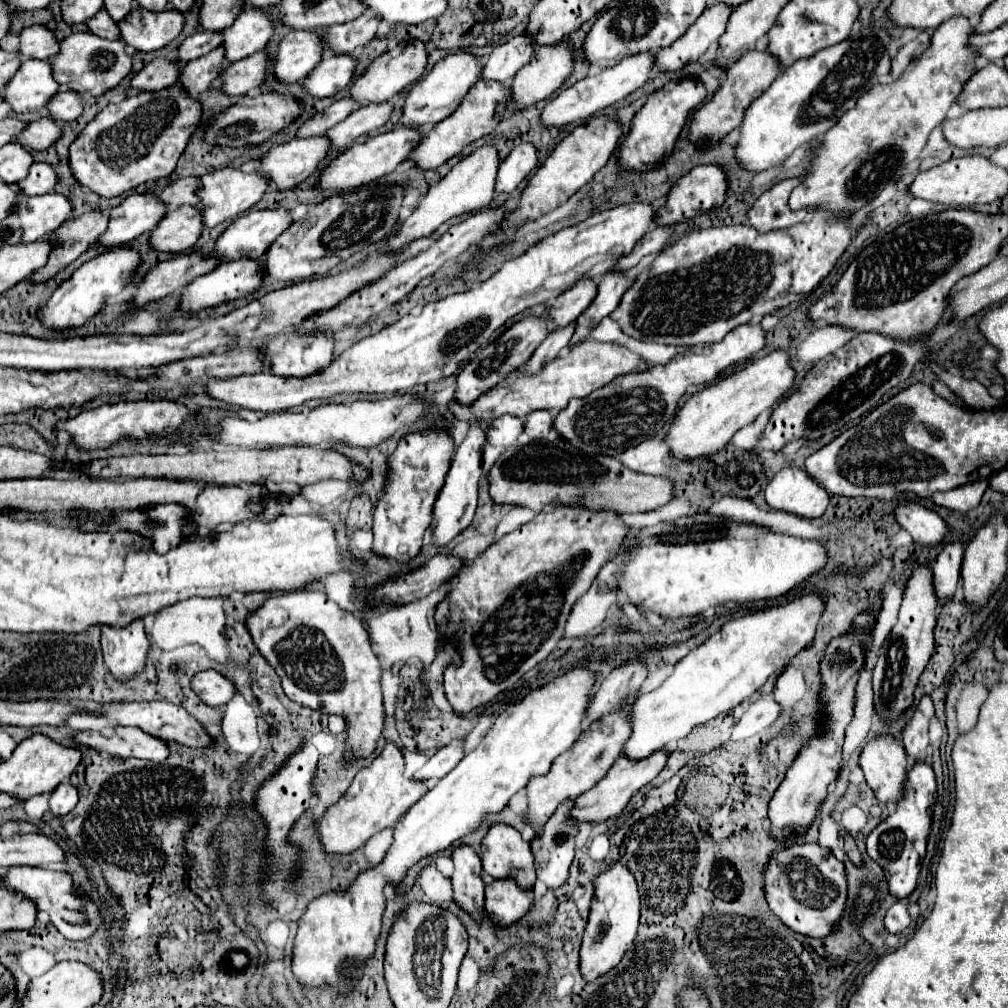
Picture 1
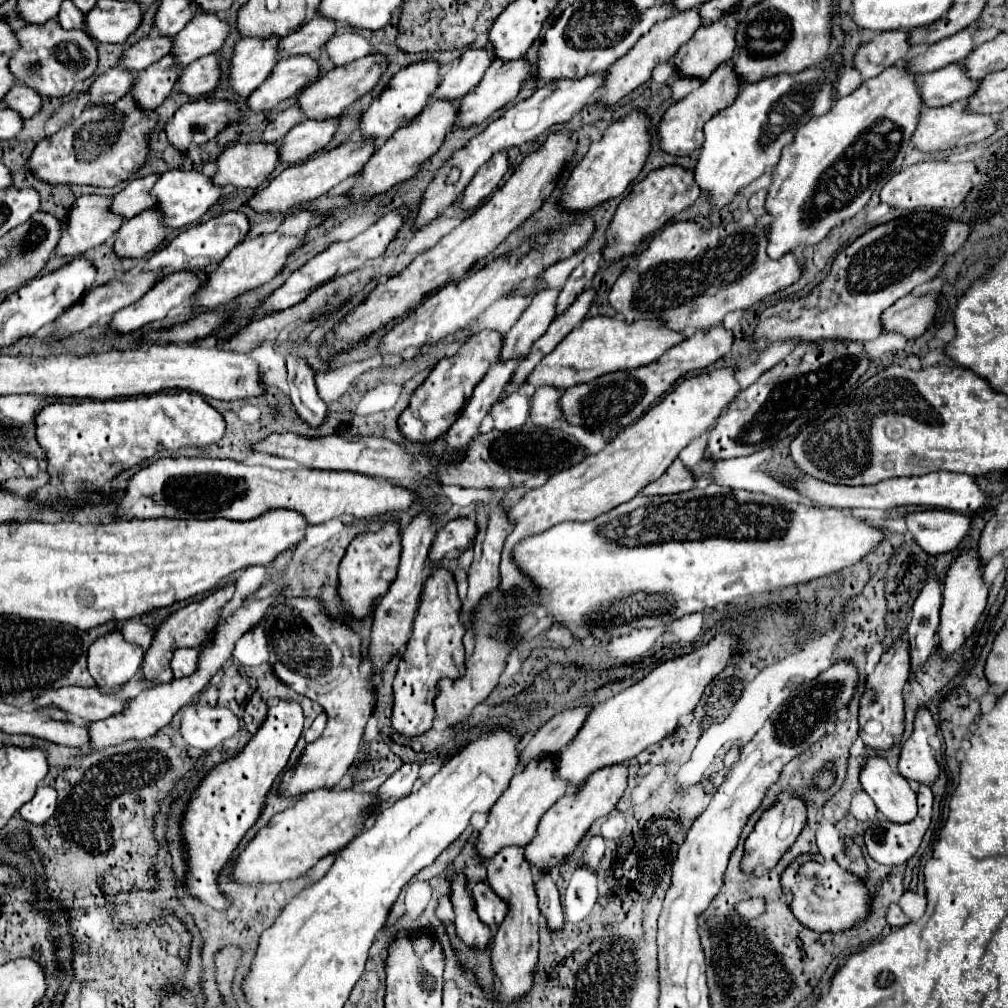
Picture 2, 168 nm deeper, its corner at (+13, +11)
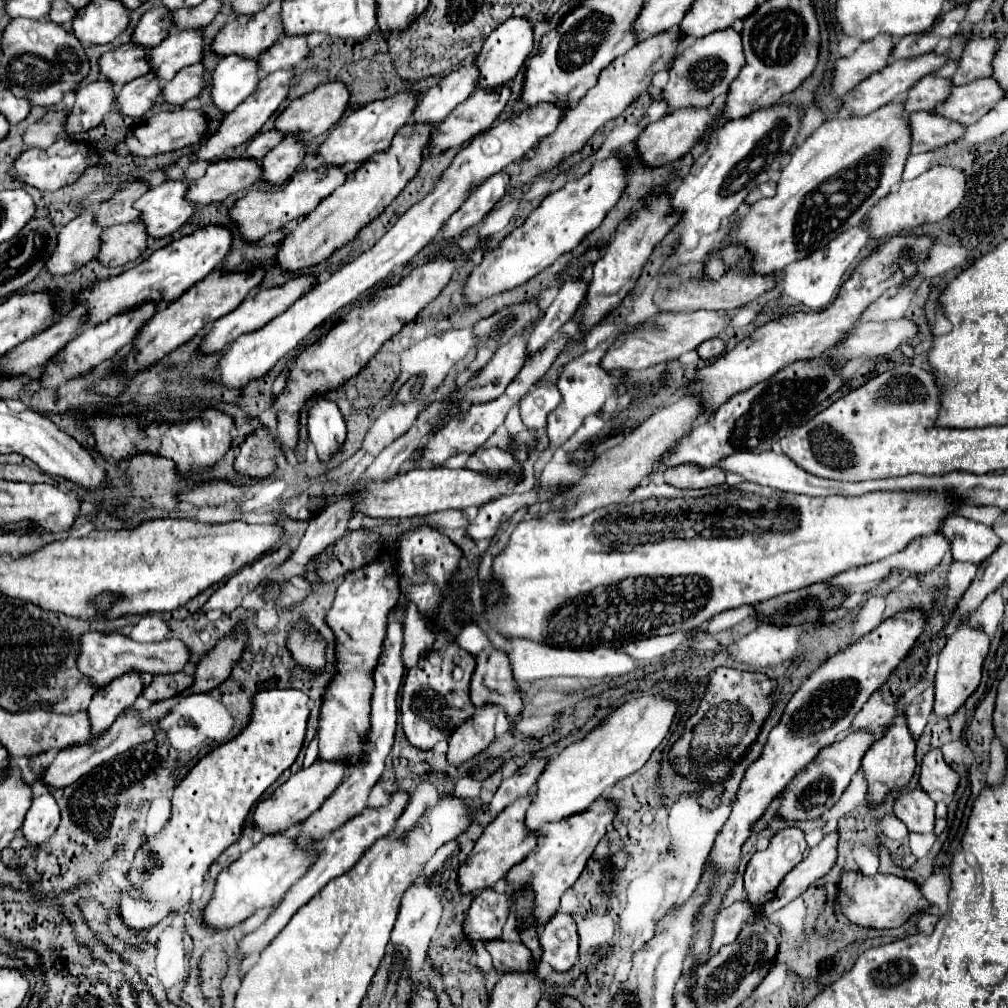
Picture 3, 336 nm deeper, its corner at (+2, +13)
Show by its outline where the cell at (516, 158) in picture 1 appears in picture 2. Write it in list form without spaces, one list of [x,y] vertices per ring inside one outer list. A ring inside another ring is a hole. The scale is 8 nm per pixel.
[[[497,152],[487,164],[483,164],[483,168],[479,168],[475,178],[465,188],[463,198],[459,202],[461,208],[467,210],[467,212],[479,208],[483,204],[483,200],[487,200],[489,194],[499,188],[499,184],[501,184],[507,170],[509,170],[507,154]]]

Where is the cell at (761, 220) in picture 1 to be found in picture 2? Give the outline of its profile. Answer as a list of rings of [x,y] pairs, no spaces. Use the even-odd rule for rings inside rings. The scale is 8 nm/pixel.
[[[757,190],[751,198],[749,198],[749,210],[753,216],[763,216],[765,214],[765,198],[767,198],[767,192],[765,190]]]

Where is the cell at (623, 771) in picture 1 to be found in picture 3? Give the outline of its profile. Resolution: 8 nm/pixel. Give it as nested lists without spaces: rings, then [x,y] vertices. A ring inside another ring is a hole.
[[[598,798],[592,802],[592,806],[580,814],[574,814],[570,818],[564,818],[560,822],[548,822],[548,826],[542,826],[538,832],[538,844],[534,848],[534,854],[530,852],[520,864],[516,864],[508,872],[508,894],[512,896],[514,888],[520,888],[524,884],[532,886],[536,892],[536,910],[534,916],[538,924],[544,924],[560,906],[560,896],[566,888],[570,888],[580,872],[584,870],[588,858],[592,856],[596,844],[604,838],[608,832],[608,826],[612,824],[616,816],[616,804],[608,798]]]

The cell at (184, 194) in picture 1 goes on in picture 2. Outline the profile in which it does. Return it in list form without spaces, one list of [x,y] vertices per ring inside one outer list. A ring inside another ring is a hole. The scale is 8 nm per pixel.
[[[151,174],[151,176],[131,180],[119,194],[113,196],[113,202],[111,202],[109,210],[113,214],[121,216],[123,220],[129,220],[129,218],[137,216],[139,212],[151,208],[153,206],[153,196],[149,194],[149,190],[157,182],[157,178],[159,178],[159,174]]]

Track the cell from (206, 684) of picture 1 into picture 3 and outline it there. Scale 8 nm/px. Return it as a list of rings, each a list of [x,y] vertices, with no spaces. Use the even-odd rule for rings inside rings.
[[[86,632],[82,636],[82,650],[78,658],[78,670],[92,678],[96,686],[106,686],[110,680],[118,678],[120,674],[128,670],[136,672],[148,672],[148,674],[170,674],[170,672],[182,672],[184,666],[190,660],[190,650],[182,640],[164,640],[164,642],[152,642],[142,644],[134,642],[132,638],[126,638],[122,634],[100,634],[100,632]]]

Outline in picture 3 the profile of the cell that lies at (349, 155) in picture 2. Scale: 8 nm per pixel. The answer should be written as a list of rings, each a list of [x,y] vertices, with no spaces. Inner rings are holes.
[[[320,166],[316,170],[298,170],[294,178],[290,178],[284,186],[276,190],[252,190],[244,198],[240,198],[230,210],[232,220],[238,224],[244,240],[260,240],[268,232],[286,226],[298,216],[310,214],[332,190],[344,184],[348,170],[344,166]]]

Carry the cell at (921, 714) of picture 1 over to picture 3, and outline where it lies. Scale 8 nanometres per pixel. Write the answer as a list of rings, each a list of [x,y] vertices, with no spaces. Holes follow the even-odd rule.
[[[940,748],[926,752],[926,756],[922,758],[920,786],[926,792],[942,790],[944,794],[954,794],[958,786],[958,774],[944,762]]]

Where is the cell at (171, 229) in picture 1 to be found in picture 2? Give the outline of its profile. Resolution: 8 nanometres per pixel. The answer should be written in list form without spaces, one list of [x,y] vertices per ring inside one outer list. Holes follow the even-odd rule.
[[[149,208],[121,224],[113,252],[119,258],[143,258],[163,242],[165,232],[167,228],[161,224],[161,212]]]

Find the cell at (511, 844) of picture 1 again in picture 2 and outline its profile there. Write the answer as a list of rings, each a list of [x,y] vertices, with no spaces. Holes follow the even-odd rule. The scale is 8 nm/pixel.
[[[509,846],[503,848],[495,858],[487,860],[487,882],[493,888],[493,892],[509,906],[507,918],[499,926],[491,944],[491,966],[497,982],[495,998],[501,1004],[515,1004],[521,1002],[533,988],[533,970],[539,952],[539,918],[541,918],[537,908],[533,872],[529,864],[525,864],[523,848]]]

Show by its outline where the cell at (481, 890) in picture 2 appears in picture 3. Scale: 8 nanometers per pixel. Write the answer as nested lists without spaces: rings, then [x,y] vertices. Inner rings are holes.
[[[486,888],[472,900],[464,922],[464,934],[470,940],[500,938],[510,912],[510,898],[506,894],[498,894],[494,888]]]

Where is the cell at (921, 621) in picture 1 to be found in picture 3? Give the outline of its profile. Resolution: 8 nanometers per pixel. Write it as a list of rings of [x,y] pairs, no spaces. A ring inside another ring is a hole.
[[[896,702],[896,714],[892,716],[892,720],[888,722],[888,730],[882,734],[880,740],[876,740],[870,750],[864,754],[862,758],[862,768],[868,780],[868,802],[870,804],[880,804],[884,802],[886,794],[892,788],[904,788],[908,784],[908,780],[914,774],[916,768],[916,760],[914,760],[914,748],[916,748],[916,740],[910,734],[908,726],[906,726],[906,708],[904,704]]]

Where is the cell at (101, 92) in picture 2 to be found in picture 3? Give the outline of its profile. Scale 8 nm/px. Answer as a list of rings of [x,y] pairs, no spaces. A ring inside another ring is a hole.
[[[104,78],[80,88],[76,92],[76,104],[72,108],[66,130],[74,134],[96,128],[104,120],[104,116],[114,108],[114,104],[116,104],[114,84]]]

